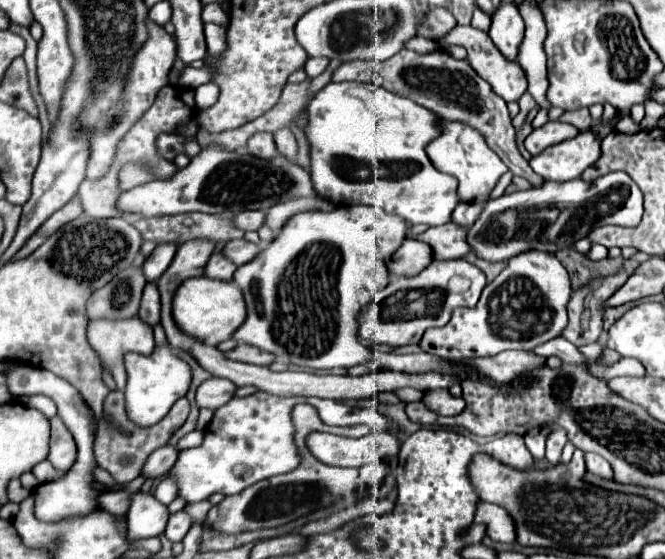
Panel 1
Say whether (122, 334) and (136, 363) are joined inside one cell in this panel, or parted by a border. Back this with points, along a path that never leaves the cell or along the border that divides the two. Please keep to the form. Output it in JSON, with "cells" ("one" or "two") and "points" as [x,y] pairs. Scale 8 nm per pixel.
{"cells":"two","points":[[124,391],[124,389],[126,388],[127,381],[127,373],[124,365],[125,354],[139,353],[149,355],[155,349],[156,346]]}

